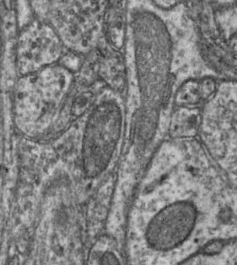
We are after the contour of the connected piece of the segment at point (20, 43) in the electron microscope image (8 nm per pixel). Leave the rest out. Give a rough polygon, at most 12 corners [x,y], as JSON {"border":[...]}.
{"border":[[47,21],[19,30],[20,75],[58,63],[65,48]]}

